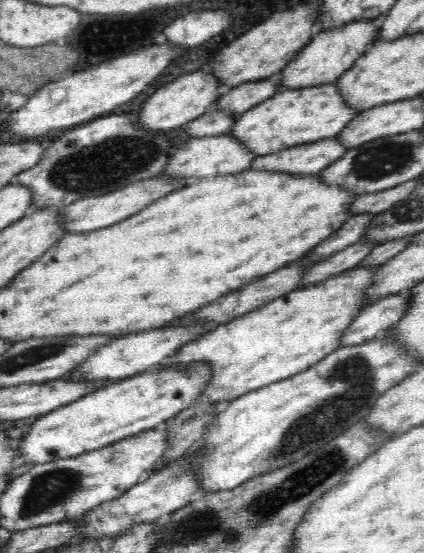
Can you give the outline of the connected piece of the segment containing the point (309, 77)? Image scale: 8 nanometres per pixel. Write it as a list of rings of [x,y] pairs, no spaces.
[[[380,17],[370,21],[354,20],[341,26],[316,31],[310,43],[291,60],[291,63],[279,73],[280,89],[300,89],[300,87],[318,87],[324,83],[334,83],[354,67],[354,63],[363,57],[370,45],[376,41]]]

